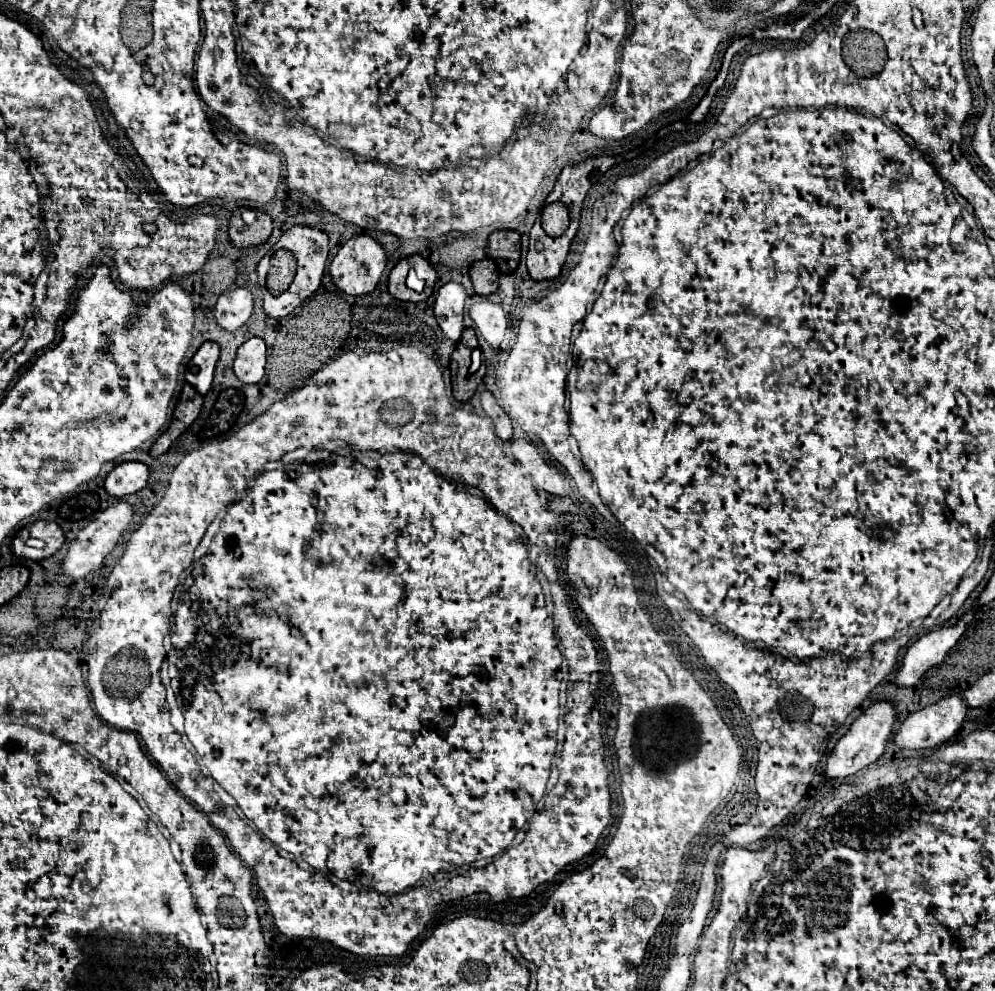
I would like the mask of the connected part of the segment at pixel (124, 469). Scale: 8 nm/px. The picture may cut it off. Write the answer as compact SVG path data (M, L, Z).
M127 461L127 463L119 463L105 479L105 491L111 497L123 499L125 495L137 493L147 485L147 477L149 477L149 469L143 463L135 463L135 461Z

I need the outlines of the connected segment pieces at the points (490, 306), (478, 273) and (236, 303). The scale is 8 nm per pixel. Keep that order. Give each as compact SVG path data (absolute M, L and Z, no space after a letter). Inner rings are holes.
M491 301L475 303L469 309L469 317L473 319L475 327L481 331L481 335L485 337L489 345L497 347L503 341L507 319L505 319L505 311L501 309L501 305L491 303Z
M485 257L481 261L475 261L469 269L469 275L471 275L471 281L473 281L473 289L477 295L491 295L497 291L497 285L499 285L499 269L497 265Z
M241 287L229 289L223 295L219 295L213 307L217 325L227 333L235 333L237 329L241 329L251 317L251 313L253 313L253 295Z

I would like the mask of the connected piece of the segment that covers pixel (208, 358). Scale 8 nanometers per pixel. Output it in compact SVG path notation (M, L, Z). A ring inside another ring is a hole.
M207 341L199 347L199 351L189 361L187 371L185 371L185 381L189 385L193 385L197 389L197 393L205 395L209 391L217 359L219 359L219 345Z

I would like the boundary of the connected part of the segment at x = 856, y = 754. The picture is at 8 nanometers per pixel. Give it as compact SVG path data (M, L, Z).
M883 701L883 703L871 705L861 717L857 717L853 721L849 731L837 741L835 749L829 753L827 763L825 763L825 779L843 779L843 777L855 775L863 767L875 763L883 755L883 751L891 739L895 719L897 719L897 713L891 703Z

